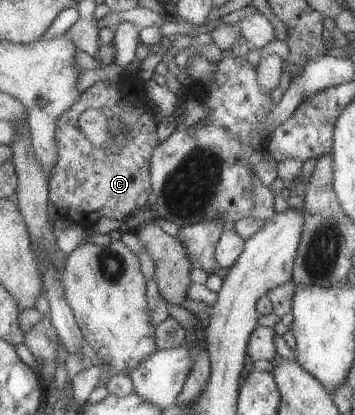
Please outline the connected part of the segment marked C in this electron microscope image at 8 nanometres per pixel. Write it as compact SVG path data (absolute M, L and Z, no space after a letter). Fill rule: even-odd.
M97 81L89 86L63 115L55 119L57 161L48 174L48 201L56 207L59 218L69 223L83 223L82 217L87 213L97 213L99 217L123 223L135 209L145 205L147 195L151 193L149 157L160 142L154 115L139 103L137 108L130 106L121 98L117 87L105 82ZM89 108L97 108L108 117L117 115L117 119L131 127L131 134L112 137L105 150L93 147L76 124L79 115Z

